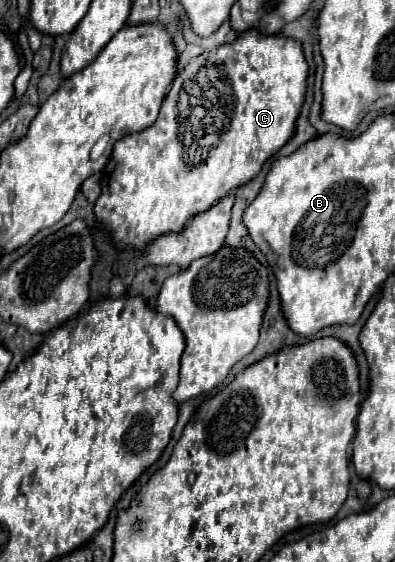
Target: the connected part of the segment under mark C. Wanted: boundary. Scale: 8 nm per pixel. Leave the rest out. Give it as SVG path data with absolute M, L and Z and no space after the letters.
M248 29L248 31L240 33L234 43L220 45L214 51L208 51L208 53L202 53L202 55L194 57L190 61L190 65L186 65L182 69L182 73L178 73L178 77L174 79L174 85L172 85L170 93L166 95L166 99L162 103L162 109L160 109L160 115L158 115L156 123L152 127L148 127L146 131L142 131L142 133L134 133L134 135L128 135L126 139L120 139L114 145L112 159L108 161L108 165L102 171L102 175L104 175L102 177L102 195L98 197L96 207L94 207L98 223L102 223L102 227L112 235L112 241L116 245L136 247L136 249L144 249L148 241L156 239L162 233L180 231L192 215L210 209L220 197L224 197L226 193L234 191L236 187L246 185L248 181L252 181L258 175L258 171L262 169L260 165L290 141L290 137L294 135L294 129L296 129L296 119L298 119L300 109L304 105L306 85L308 85L306 79L308 79L308 63L304 59L302 43L296 41L296 39L284 37L284 35L262 35L256 29Z

